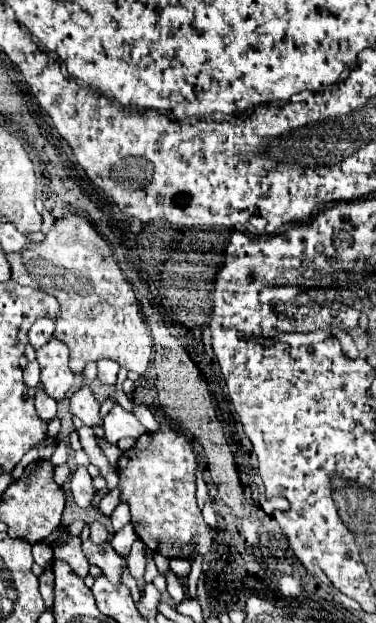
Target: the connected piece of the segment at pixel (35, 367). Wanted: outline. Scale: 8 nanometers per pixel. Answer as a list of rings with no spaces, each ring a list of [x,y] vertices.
[[[29,362],[25,368],[23,368],[23,380],[27,386],[31,388],[37,388],[39,386],[39,364],[37,362]]]

